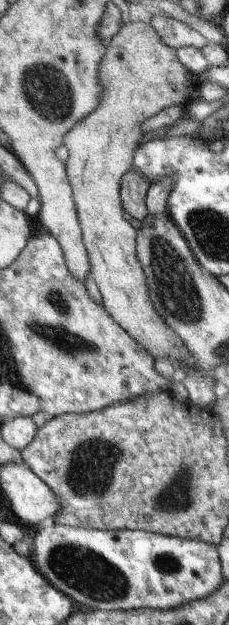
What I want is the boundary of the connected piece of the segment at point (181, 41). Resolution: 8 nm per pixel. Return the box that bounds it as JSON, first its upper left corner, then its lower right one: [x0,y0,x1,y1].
[156,17,209,49]

